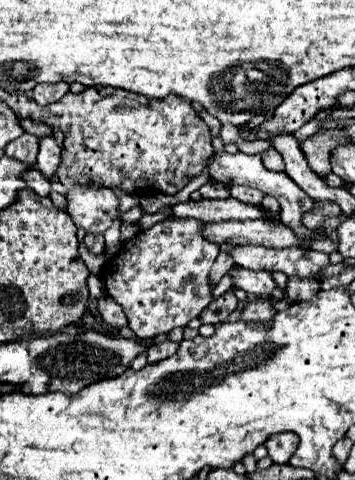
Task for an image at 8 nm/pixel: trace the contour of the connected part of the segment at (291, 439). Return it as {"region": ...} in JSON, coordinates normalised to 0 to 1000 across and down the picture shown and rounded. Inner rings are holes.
{"region":[[[789,900],[789,904],[766,904],[749,917],[749,933],[755,933],[755,950],[777,963],[777,967],[806,967],[823,950],[823,942],[834,938],[839,925],[839,908],[828,900]]]}

